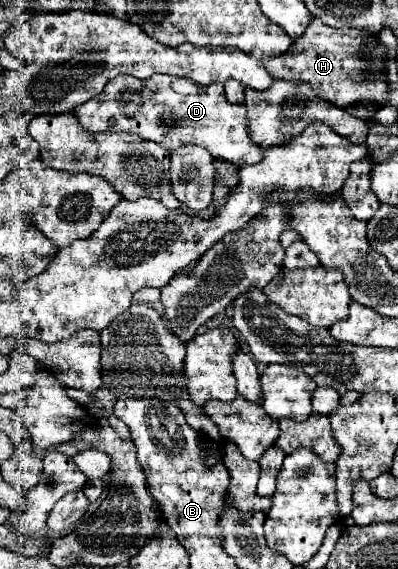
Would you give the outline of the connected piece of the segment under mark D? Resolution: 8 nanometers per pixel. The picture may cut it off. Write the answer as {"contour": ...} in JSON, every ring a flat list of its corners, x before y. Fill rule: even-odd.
{"contour":[[155,75,149,79,115,77,111,79,99,97,79,105,77,121,85,131,131,131,147,141,155,141,173,151,181,145,199,145,213,153,217,159,231,163,251,165,261,161,263,147,255,145,247,133,245,105,231,105,225,101,225,93,219,93,219,83,209,87,195,87,193,81]]}

